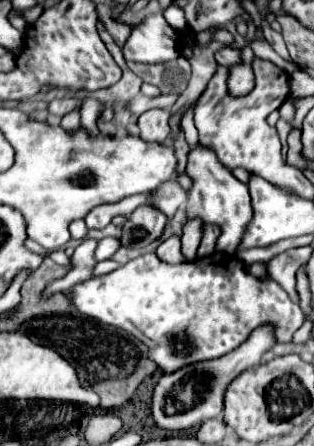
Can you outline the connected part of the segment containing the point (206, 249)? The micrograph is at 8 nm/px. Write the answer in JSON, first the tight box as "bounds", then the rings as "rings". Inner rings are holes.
{"bounds":[196,225,218,257],"rings":[[[206,225],[206,231],[204,231],[202,243],[200,243],[198,251],[196,251],[196,257],[206,257],[206,255],[212,255],[212,253],[214,253],[216,239],[218,239],[218,229],[216,229],[216,227]]]}

